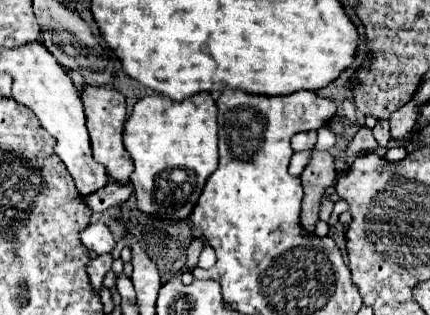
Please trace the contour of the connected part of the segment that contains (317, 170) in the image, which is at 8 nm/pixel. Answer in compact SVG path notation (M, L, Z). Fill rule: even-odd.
M315 151L301 177L303 177L303 187L305 187L301 221L307 231L313 231L315 223L319 221L321 195L337 179L333 155L329 151Z

